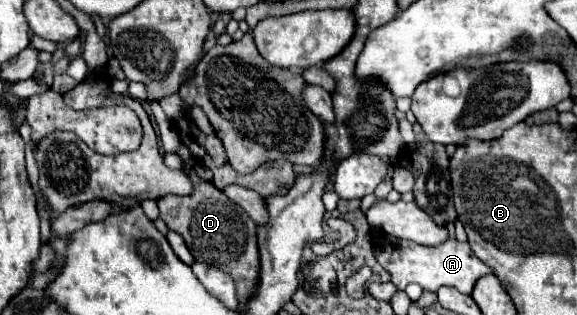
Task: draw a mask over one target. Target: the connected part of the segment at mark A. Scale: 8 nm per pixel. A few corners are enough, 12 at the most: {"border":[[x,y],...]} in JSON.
{"border":[[380,235],[378,263],[398,289],[472,295],[494,273],[466,241],[438,247]]}

